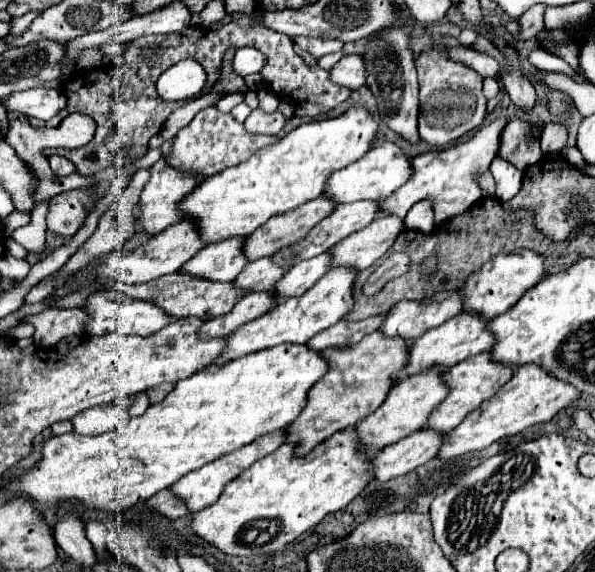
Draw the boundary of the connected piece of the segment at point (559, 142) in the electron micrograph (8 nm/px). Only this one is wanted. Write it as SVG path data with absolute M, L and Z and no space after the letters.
M548 123L540 137L540 145L544 153L560 153L568 141L568 125L566 123Z

